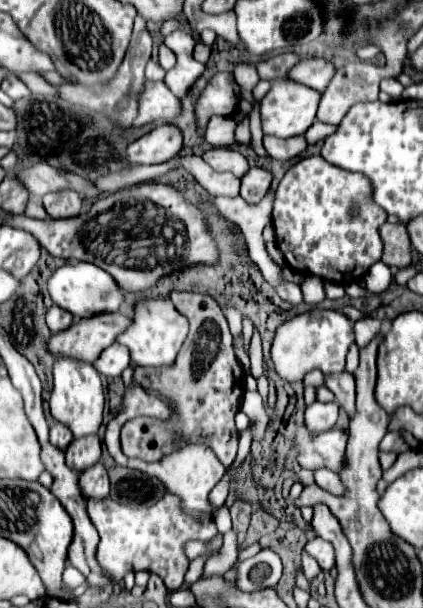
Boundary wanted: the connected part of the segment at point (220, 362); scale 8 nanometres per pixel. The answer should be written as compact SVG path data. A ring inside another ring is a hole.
M172 291L170 299L176 309L188 317L190 333L172 365L136 367L134 379L142 387L156 389L168 399L172 399L174 411L178 415L178 421L184 425L188 439L210 445L220 463L224 467L230 467L238 449L238 431L234 427L236 399L240 409L242 395L238 393L244 391L242 381L246 379L246 373L232 351L232 335L226 317L220 305L210 295L200 295L192 291ZM234 373L238 375L238 383Z

